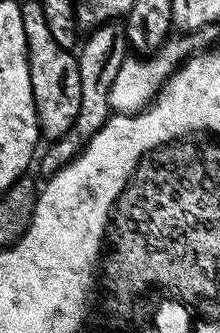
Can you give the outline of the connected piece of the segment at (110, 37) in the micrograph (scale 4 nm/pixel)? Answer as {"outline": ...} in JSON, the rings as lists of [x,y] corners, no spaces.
{"outline":[[[112,21],[99,26],[97,30],[89,31],[87,38],[90,39],[87,42],[85,39],[81,43],[76,54],[80,68],[80,112],[76,115],[76,124],[72,124],[72,128],[68,128],[64,136],[53,139],[47,145],[50,147],[46,151],[45,149],[41,151],[36,162],[36,170],[38,166],[42,176],[53,176],[56,172],[63,170],[72,159],[82,153],[91,136],[100,132],[102,125],[112,116],[110,89],[112,82],[116,80],[116,72],[120,72],[120,64],[124,64],[128,57],[126,31],[117,21]]]}

